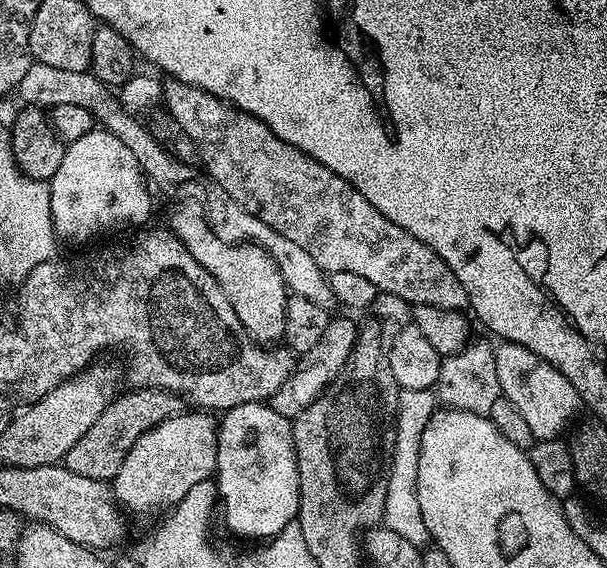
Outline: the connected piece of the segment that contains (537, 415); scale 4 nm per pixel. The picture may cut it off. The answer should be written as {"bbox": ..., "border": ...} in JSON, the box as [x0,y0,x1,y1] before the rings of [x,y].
{"bbox":[495,342,583,441],"border":[[[508,342],[498,343],[495,348],[495,374],[499,374],[501,394],[511,402],[515,402],[519,414],[523,414],[524,420],[531,426],[534,441],[558,439],[562,435],[561,431],[576,418],[577,411],[582,411],[583,405],[579,390],[575,390],[575,386],[571,386],[571,382],[567,382],[564,374],[555,366],[551,366],[551,362],[539,358],[539,354],[527,350],[527,346]]]}

